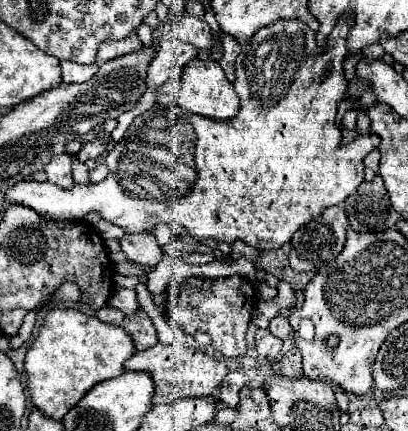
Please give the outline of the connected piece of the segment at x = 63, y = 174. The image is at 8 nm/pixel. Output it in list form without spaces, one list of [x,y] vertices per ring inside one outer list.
[[[61,153],[57,157],[53,157],[47,167],[47,181],[53,185],[59,185],[61,189],[69,189],[73,185],[73,177],[71,177],[71,155]]]

